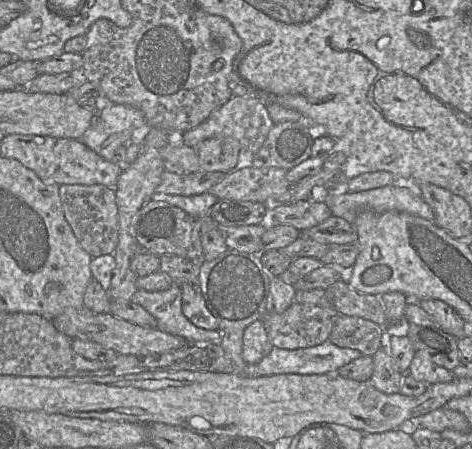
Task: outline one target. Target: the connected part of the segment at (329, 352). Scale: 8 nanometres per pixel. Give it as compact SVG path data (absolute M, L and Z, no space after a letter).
M327 339L322 344L301 349L281 349L274 347L272 351L256 364L247 364L244 375L247 377L262 377L276 374L316 375L337 371L340 367L359 358L362 354L355 349L341 348Z

